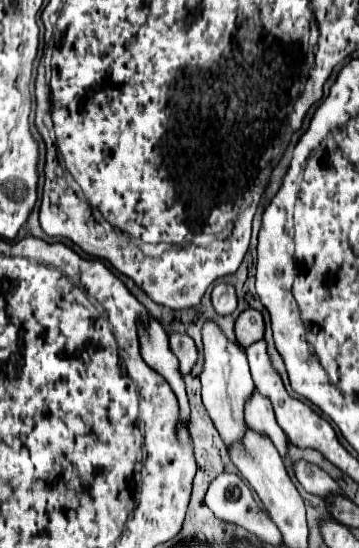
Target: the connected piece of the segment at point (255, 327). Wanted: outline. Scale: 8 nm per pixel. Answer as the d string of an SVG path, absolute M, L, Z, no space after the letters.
M247 309L237 317L235 337L243 349L247 349L255 341L261 341L263 335L265 335L265 325L263 325L263 317L259 311Z

